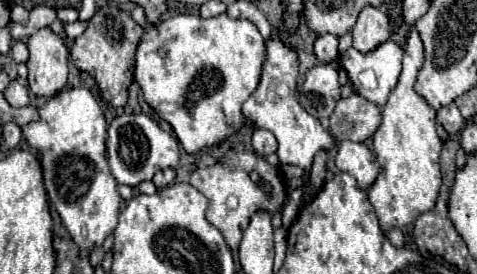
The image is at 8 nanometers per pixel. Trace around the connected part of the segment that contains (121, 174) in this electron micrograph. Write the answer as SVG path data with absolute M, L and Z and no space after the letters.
M122 114L112 120L108 126L106 154L110 172L120 184L136 186L142 180L152 180L152 176L162 168L176 168L180 162L180 144L176 136L164 132L150 116L146 114Z

